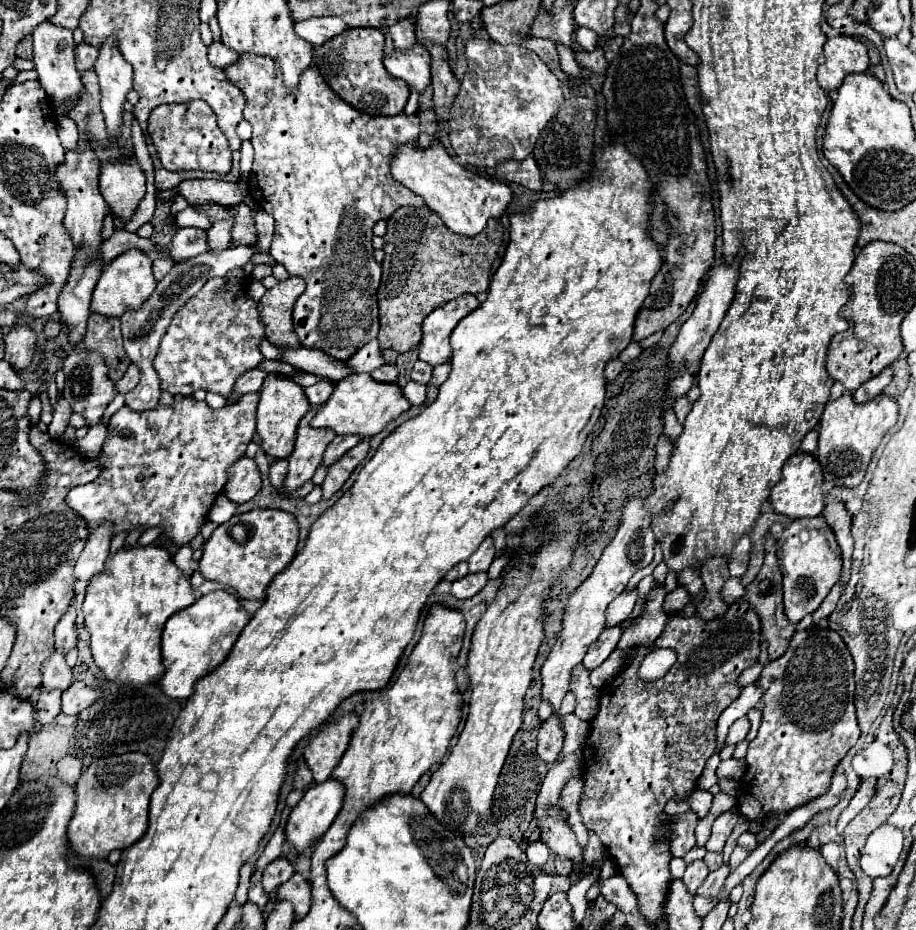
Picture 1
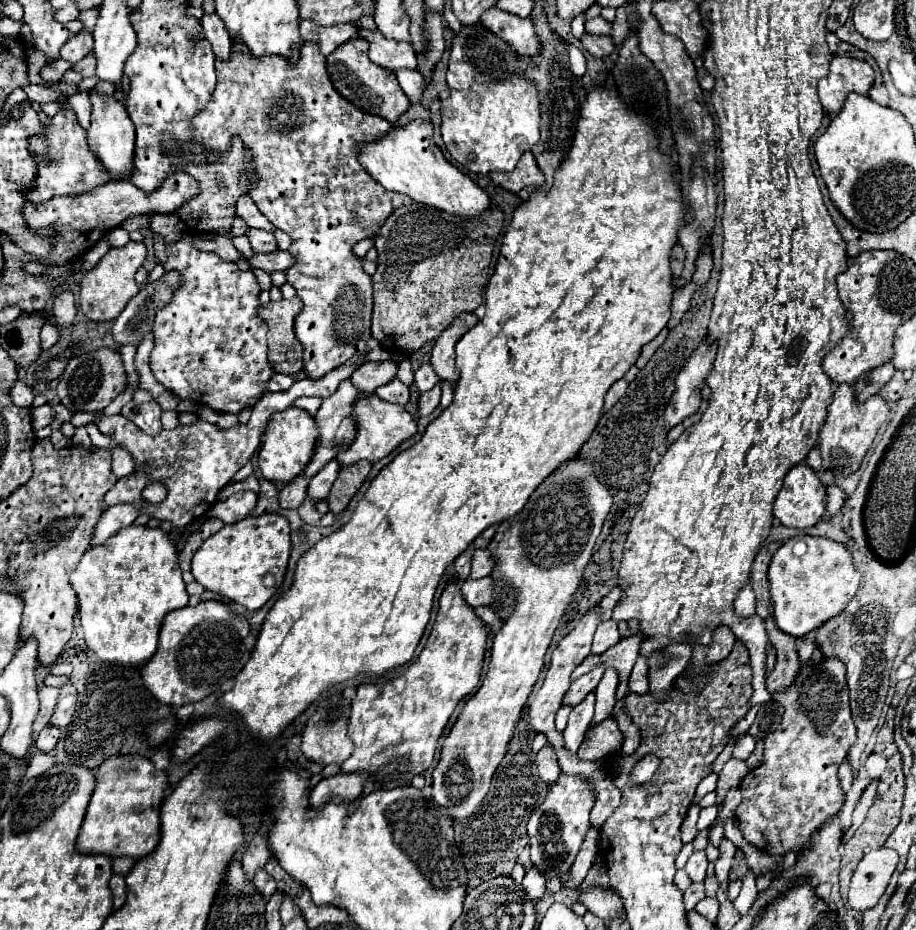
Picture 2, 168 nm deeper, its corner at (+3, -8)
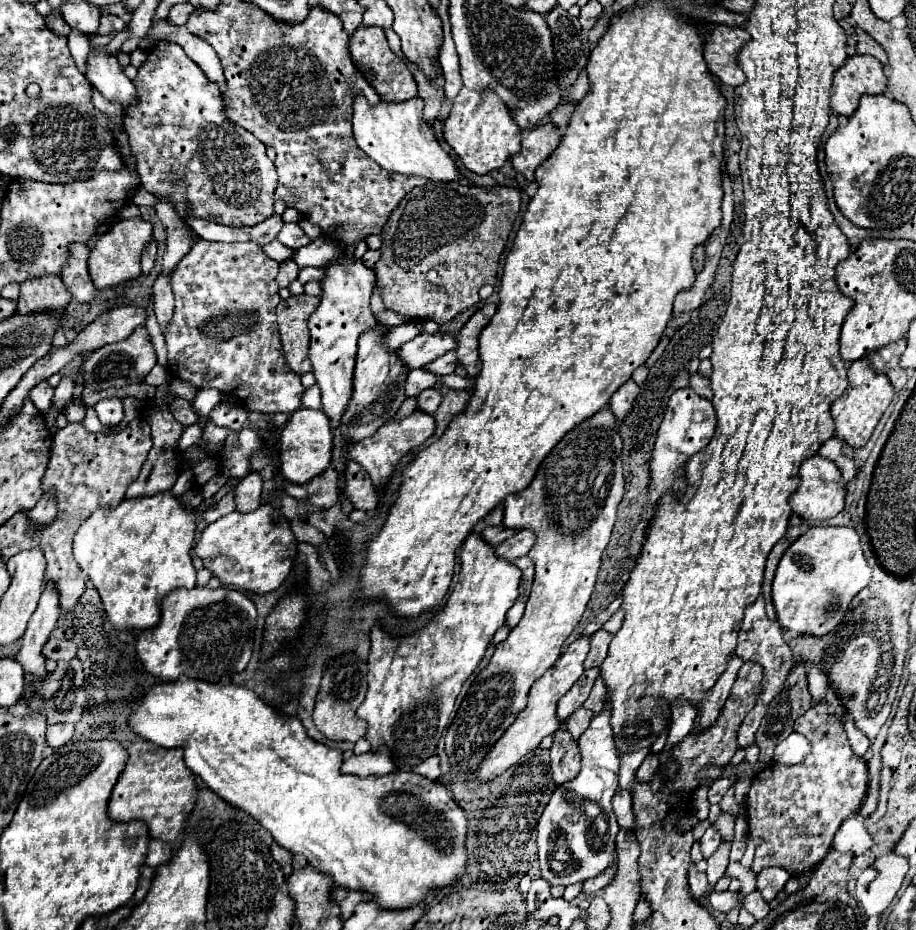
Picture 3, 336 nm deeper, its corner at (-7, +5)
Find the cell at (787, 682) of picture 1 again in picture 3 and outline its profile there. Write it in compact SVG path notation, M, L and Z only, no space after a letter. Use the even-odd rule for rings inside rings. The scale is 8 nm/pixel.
M827 702L815 704L799 720L795 720L795 732L803 734L811 744L811 752L807 754L807 758L793 766L773 764L769 770L759 772L753 778L753 786L745 800L749 836L761 838L761 844L755 848L755 860L751 868L755 874L759 874L767 866L781 866L791 876L811 872L831 850L833 836L843 824L843 820L851 818L861 810L867 794L867 782L869 782L867 764L861 756L855 756L855 752L851 750L843 726L833 714L827 712Z

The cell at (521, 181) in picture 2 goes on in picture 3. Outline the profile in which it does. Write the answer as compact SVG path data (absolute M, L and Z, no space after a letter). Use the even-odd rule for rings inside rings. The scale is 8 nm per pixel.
M547 122L539 128L533 128L531 132L523 134L521 140L521 152L517 152L511 158L511 164L517 172L521 172L527 180L535 180L535 168L551 156L551 152L559 146L561 132L555 124Z

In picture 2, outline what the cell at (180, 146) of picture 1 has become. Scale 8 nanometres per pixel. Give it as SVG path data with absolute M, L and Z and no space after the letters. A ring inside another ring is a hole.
M303 43L301 45L301 57L299 57L299 63L297 65L289 65L283 57L253 57L249 53L249 49L241 49L241 45L233 45L233 53L229 57L229 61L217 61L215 63L215 71L217 71L217 85L215 85L215 91L211 95L211 101L209 105L199 111L193 119L191 119L191 141L185 141L185 143L179 143L179 147L171 147L171 153L165 153L169 157L175 157L177 159L187 159L187 161L193 161L195 157L213 157L221 158L223 154L229 151L231 145L231 138L233 135L239 135L243 139L243 143L247 147L251 147L253 151L253 163L255 163L255 169L253 169L253 175L255 175L255 181L249 189L249 197L253 199L253 203L257 205L257 209L281 231L289 233L291 237L291 247L289 247L289 253L291 257L295 259L295 263L285 271L287 275L287 283L291 283L295 289L297 289L297 295L301 297L303 301L303 311L295 317L295 335L297 339L301 341L303 345L303 369L307 371L309 377L317 379L317 377L323 377L325 373L333 371L335 367L339 367L341 363L345 363L347 359L363 353L367 349L367 341L371 339L371 311L373 311L373 281L371 281L371 275L367 275L363 271L363 259L355 257L353 255L353 247L361 241L361 239L367 239L367 237L373 237L377 233L377 229L381 229L381 225L385 223L385 217L389 217L389 213L393 213L397 207L401 205L411 205L411 197L405 197L401 193L393 193L393 191L387 191L383 189L365 169L363 165L359 163L359 153L363 149L363 145L371 145L379 139L383 139L389 129L391 129L391 123L385 121L383 117L373 117L373 115L367 115L363 111L359 111L355 105L347 103L345 97L341 97L339 93L335 93L331 81L329 81L329 75L327 75L327 69L325 69L325 57L319 53L317 45L315 43ZM189 145L199 145L203 147L203 153L197 155L195 151L189 149Z

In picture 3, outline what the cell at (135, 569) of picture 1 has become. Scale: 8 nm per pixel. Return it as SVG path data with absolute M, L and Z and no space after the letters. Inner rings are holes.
M171 490L155 496L125 498L117 506L97 508L77 530L73 552L87 578L101 594L107 618L117 630L147 630L157 626L161 618L161 600L175 588L195 586L195 568L191 564L191 548L195 538L195 510L185 506Z

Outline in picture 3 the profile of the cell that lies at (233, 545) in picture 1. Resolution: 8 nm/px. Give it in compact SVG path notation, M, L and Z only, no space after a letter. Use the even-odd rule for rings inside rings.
M261 504L249 514L239 514L235 510L203 530L193 550L203 560L205 568L211 570L211 574L225 586L265 594L277 590L289 578L297 542L287 520L275 522L271 512L273 508L269 504Z

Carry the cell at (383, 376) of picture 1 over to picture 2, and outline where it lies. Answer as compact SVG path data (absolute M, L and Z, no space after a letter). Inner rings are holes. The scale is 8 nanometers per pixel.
M399 379L389 381L389 383L381 385L381 387L377 387L375 393L377 393L381 399L389 401L389 403L401 403L401 405L405 405L405 403L409 401L409 389L407 389L407 385L403 385Z

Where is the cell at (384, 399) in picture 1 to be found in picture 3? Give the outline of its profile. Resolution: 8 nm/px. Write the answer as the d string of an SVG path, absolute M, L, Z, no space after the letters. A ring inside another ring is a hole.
M415 410L411 416L403 418L401 422L389 420L383 428L379 428L379 432L377 432L375 436L365 438L365 440L353 444L353 446L349 448L349 460L355 460L355 462L359 462L363 468L367 468L367 472L369 472L369 476L371 476L375 488L379 490L379 502L381 502L381 498L383 498L383 488L389 484L389 478L391 478L391 474L393 474L395 464L397 464L407 452L411 452L413 448L421 446L421 444L423 444L427 438L431 438L433 434L435 434L435 420L433 420L433 416Z

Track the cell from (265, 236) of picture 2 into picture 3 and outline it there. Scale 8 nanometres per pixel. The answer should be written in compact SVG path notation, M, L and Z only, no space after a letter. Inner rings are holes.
M285 224L283 230L277 234L277 240L293 250L299 250L303 246L307 246L311 242L309 236L305 236L305 232L301 230L299 224Z

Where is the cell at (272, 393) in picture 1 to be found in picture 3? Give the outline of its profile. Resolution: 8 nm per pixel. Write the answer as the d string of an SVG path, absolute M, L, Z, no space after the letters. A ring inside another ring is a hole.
M301 408L299 412L293 412L287 426L281 430L279 440L283 478L291 484L307 484L309 480L325 472L331 466L331 444L333 444L333 432L323 410Z

